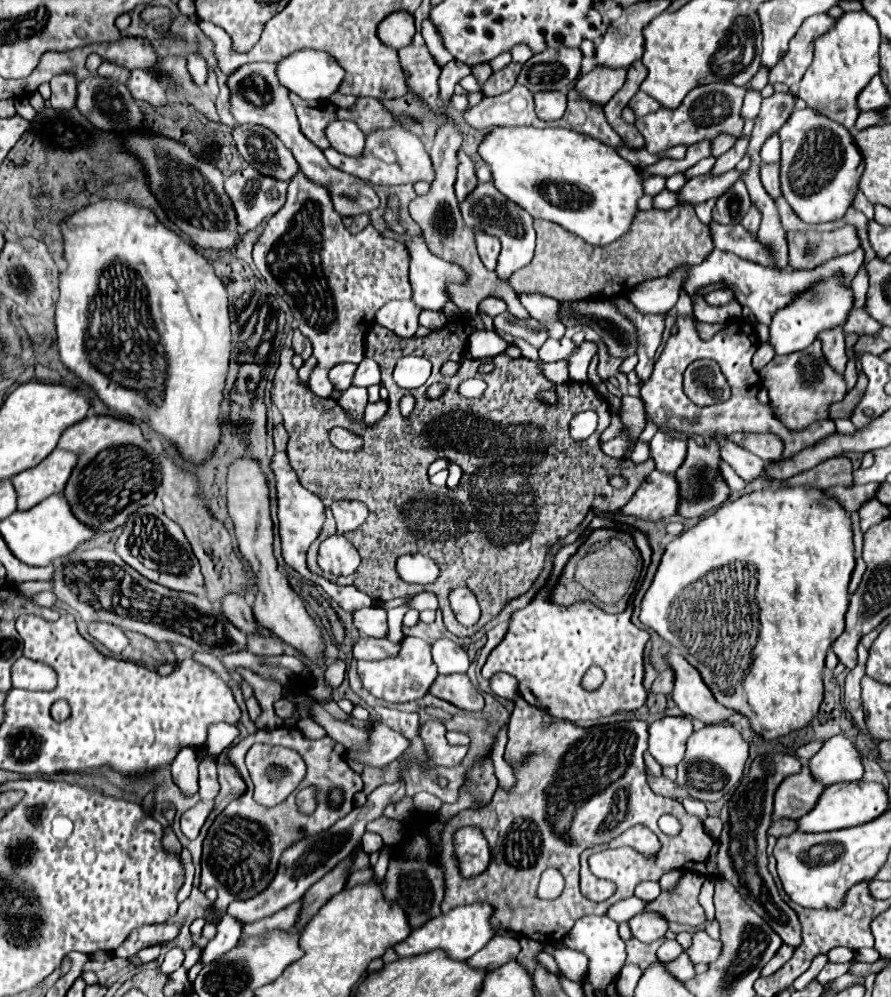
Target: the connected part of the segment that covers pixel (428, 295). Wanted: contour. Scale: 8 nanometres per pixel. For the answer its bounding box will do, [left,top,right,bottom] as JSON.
[405,238,469,312]

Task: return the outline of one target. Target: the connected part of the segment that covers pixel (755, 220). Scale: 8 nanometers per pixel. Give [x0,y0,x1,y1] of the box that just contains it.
[741,204,761,232]

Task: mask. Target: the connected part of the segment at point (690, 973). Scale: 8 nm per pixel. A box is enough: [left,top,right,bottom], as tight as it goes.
[665,952,695,981]

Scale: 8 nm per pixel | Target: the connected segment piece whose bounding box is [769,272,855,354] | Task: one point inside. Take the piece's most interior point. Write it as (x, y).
(825, 305)

